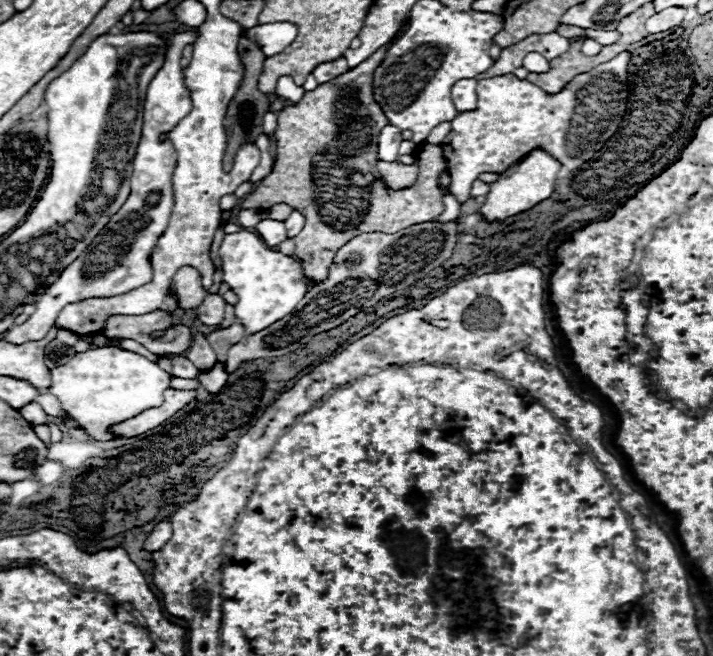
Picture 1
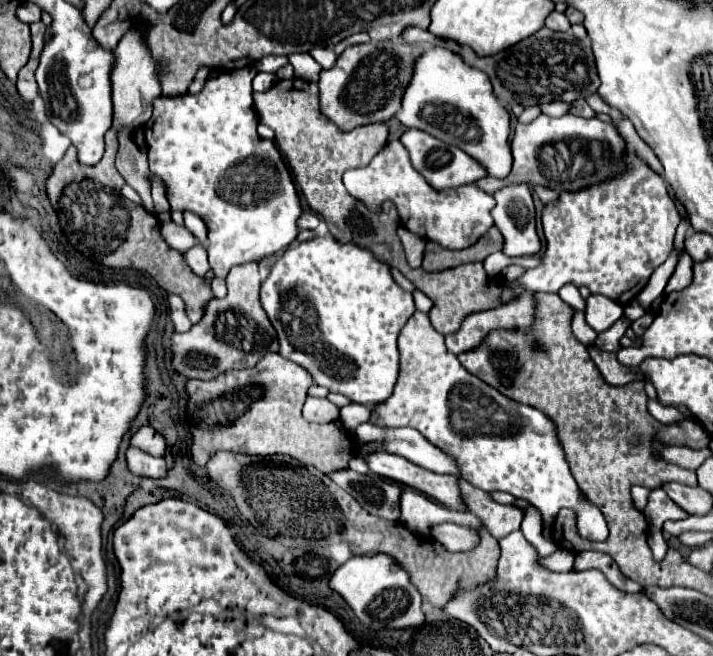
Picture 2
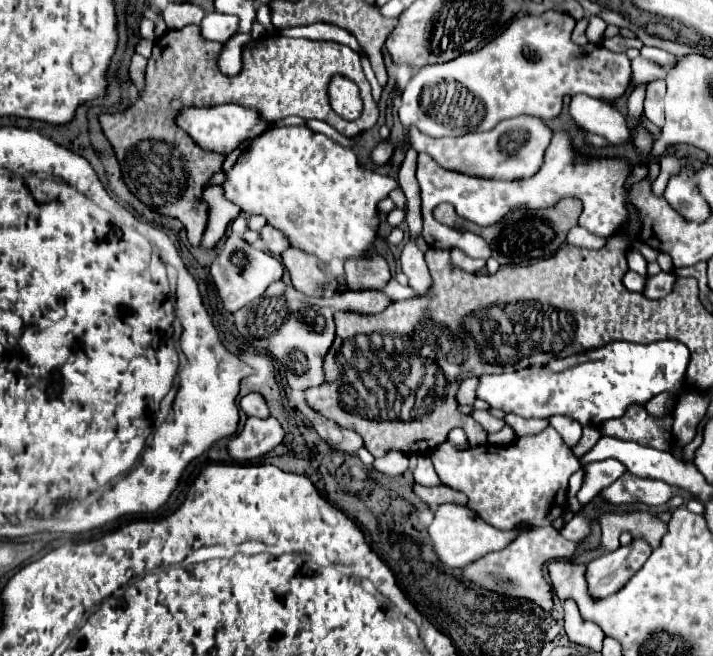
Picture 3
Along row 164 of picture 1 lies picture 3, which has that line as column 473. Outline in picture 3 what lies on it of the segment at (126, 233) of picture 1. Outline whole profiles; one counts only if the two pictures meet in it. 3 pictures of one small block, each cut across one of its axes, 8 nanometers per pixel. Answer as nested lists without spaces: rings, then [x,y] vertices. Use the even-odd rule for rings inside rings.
[[[518,116],[512,120],[504,120],[494,130],[464,134],[460,138],[432,138],[428,134],[422,134],[414,126],[408,130],[410,148],[430,154],[440,166],[468,176],[482,176],[494,180],[522,180],[534,176],[542,168],[544,152],[550,144],[550,138],[550,126],[536,116]]]

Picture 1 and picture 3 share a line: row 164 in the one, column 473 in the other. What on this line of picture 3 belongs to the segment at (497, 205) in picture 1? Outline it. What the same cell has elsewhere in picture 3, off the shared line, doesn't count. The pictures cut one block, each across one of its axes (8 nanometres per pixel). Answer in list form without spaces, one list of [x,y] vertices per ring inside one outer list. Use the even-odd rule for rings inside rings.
[[[442,504],[436,508],[434,522],[430,524],[430,538],[434,544],[434,552],[438,554],[440,562],[450,568],[464,568],[470,562],[486,556],[488,552],[496,552],[506,548],[520,530],[526,530],[528,524],[520,524],[514,530],[498,530],[490,524],[486,524],[482,518],[478,518],[468,506],[458,504]]]

